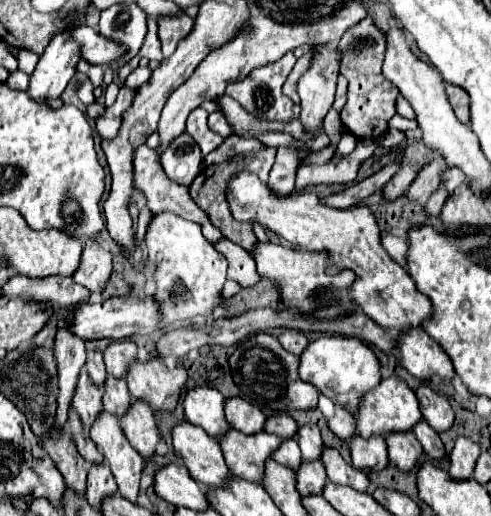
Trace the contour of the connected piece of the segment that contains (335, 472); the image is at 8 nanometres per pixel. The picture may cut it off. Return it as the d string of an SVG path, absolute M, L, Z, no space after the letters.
M323 448L321 452L321 462L325 464L327 470L327 478L335 484L345 484L351 486L355 490L367 490L369 486L369 478L365 472L353 468L351 464L347 464L341 454L335 448Z

